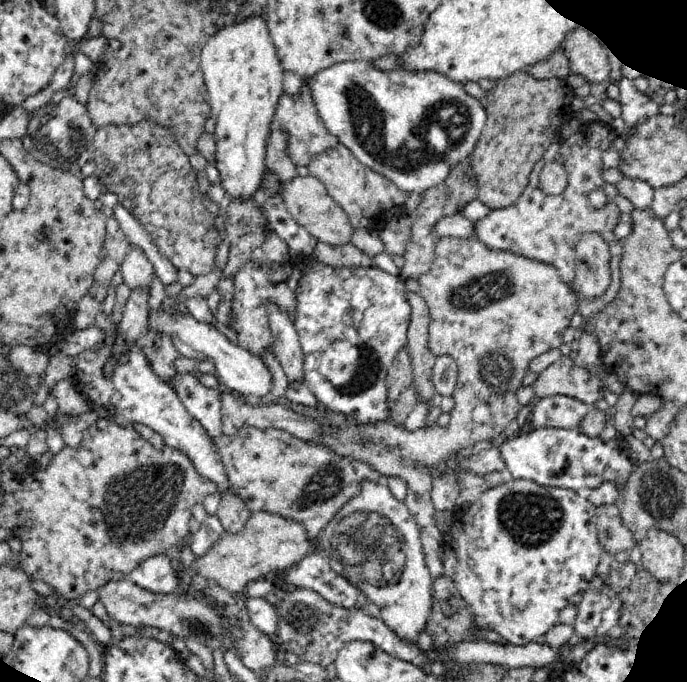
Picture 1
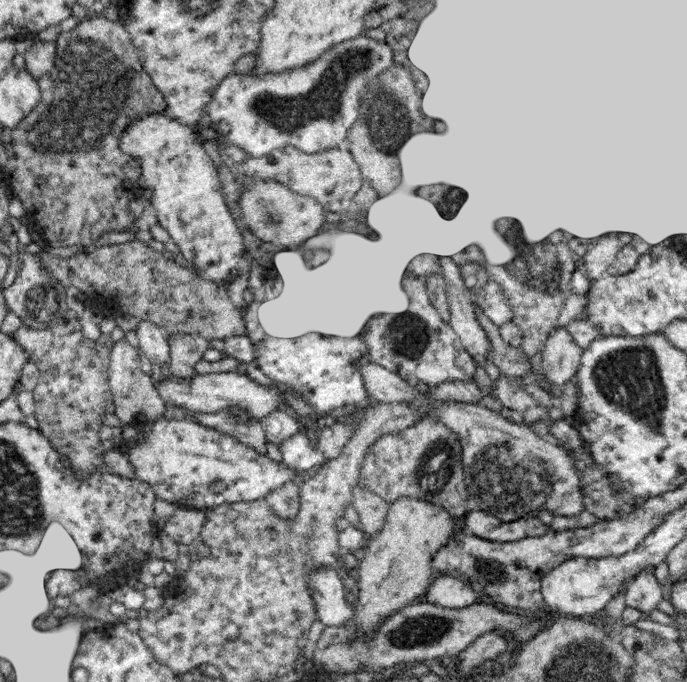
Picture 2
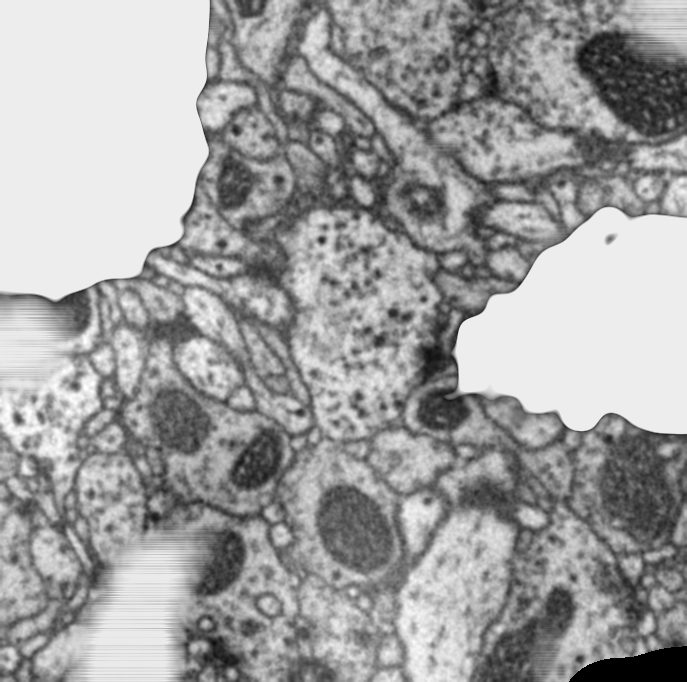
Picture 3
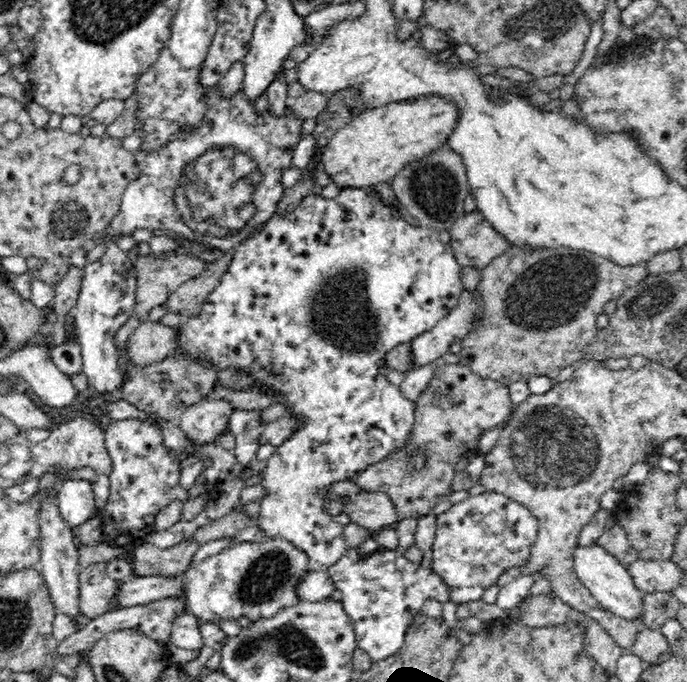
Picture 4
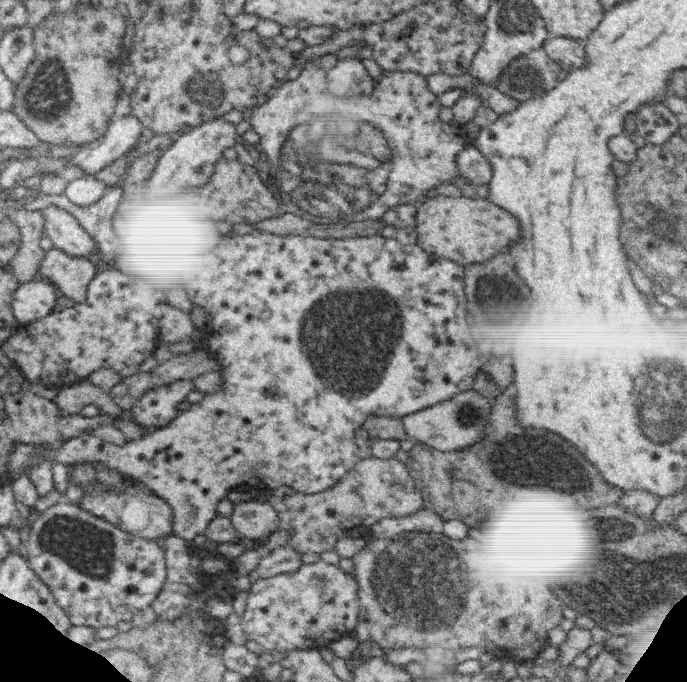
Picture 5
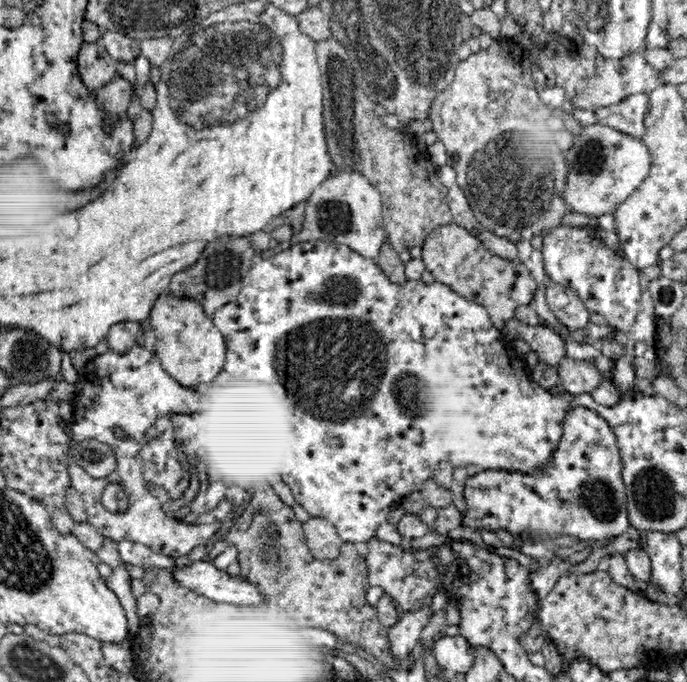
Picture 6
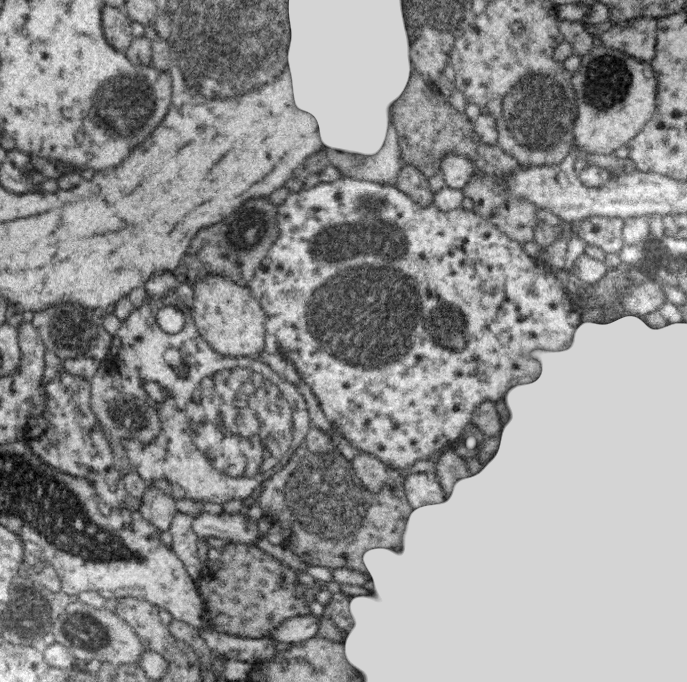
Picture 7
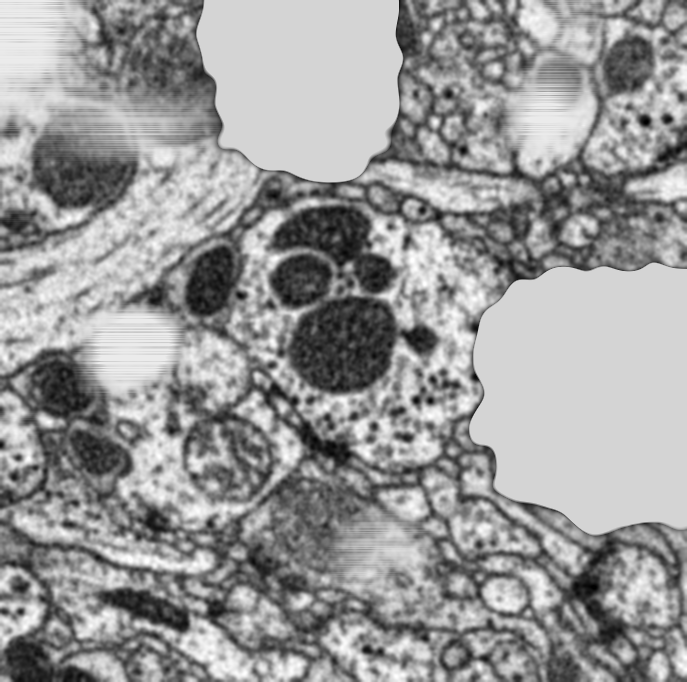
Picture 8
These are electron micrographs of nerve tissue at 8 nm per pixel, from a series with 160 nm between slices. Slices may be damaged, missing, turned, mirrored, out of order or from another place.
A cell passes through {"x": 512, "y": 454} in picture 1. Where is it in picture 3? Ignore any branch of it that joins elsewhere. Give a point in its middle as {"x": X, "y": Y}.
{"x": 41, "y": 411}

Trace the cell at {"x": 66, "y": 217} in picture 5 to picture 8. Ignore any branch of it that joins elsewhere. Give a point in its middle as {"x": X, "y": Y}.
{"x": 477, "y": 528}

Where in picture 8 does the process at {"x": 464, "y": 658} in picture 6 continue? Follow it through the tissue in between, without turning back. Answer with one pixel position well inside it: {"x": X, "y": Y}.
{"x": 505, "y": 594}

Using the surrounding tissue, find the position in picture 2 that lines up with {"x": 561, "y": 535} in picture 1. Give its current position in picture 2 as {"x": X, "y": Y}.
{"x": 671, "y": 366}

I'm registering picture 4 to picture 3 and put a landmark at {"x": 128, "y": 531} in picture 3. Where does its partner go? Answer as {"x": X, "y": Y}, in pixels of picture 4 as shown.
{"x": 515, "y": 526}

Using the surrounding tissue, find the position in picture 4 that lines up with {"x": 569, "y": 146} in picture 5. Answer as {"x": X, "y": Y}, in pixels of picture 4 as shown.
{"x": 383, "y": 22}

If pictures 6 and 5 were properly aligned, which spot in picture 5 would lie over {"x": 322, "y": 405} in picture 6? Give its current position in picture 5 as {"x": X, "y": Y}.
{"x": 322, "y": 306}

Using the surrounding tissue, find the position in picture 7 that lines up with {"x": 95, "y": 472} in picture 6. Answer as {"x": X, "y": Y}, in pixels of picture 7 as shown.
{"x": 143, "y": 436}

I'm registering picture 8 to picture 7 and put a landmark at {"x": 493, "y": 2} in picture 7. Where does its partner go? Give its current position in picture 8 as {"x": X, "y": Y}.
{"x": 441, "y": 16}

